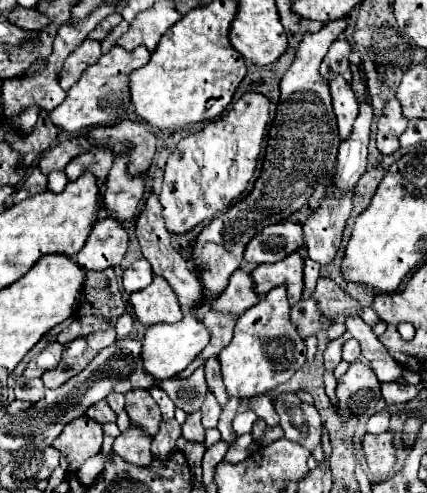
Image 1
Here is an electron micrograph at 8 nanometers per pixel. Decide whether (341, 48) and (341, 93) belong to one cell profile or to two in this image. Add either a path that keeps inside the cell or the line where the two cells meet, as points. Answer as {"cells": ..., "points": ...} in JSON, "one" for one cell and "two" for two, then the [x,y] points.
{"cells":"two","points":[[329,81],[332,81],[332,78],[335,78],[337,75],[341,75],[341,77],[344,77],[349,83],[351,83]]}

